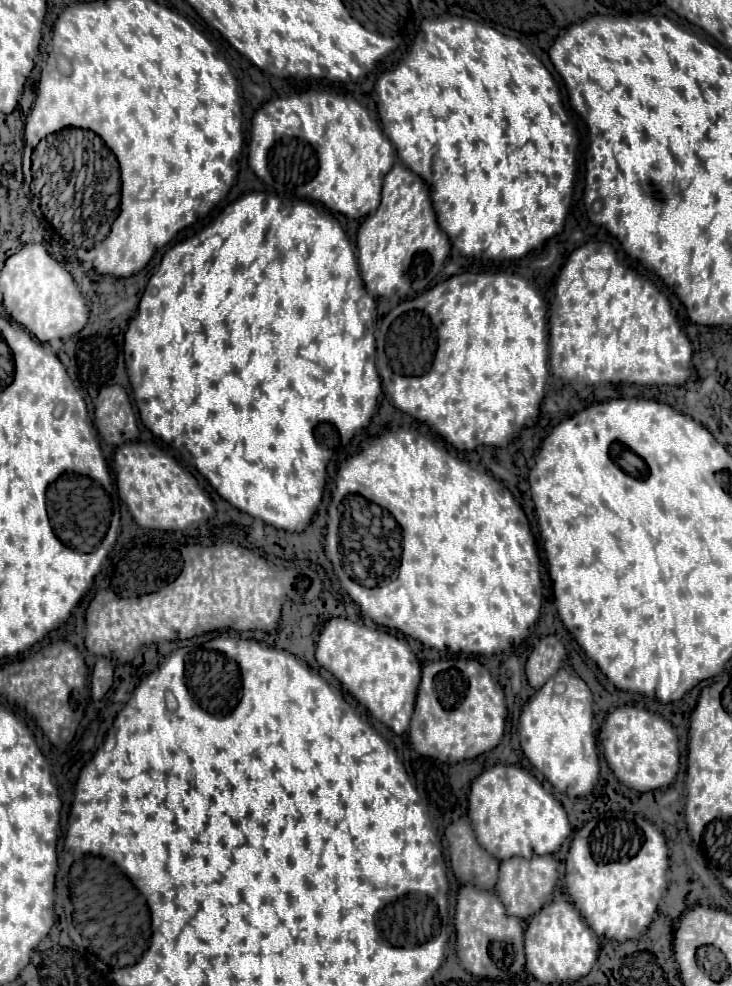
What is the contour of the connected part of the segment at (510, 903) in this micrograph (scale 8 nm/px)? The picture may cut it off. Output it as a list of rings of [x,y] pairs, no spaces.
[[[513,856],[513,858],[501,862],[495,892],[501,898],[501,902],[505,904],[509,916],[527,920],[529,916],[533,916],[547,904],[555,884],[557,884],[557,864],[553,860],[553,856],[535,856],[533,860],[521,860],[519,856]]]

